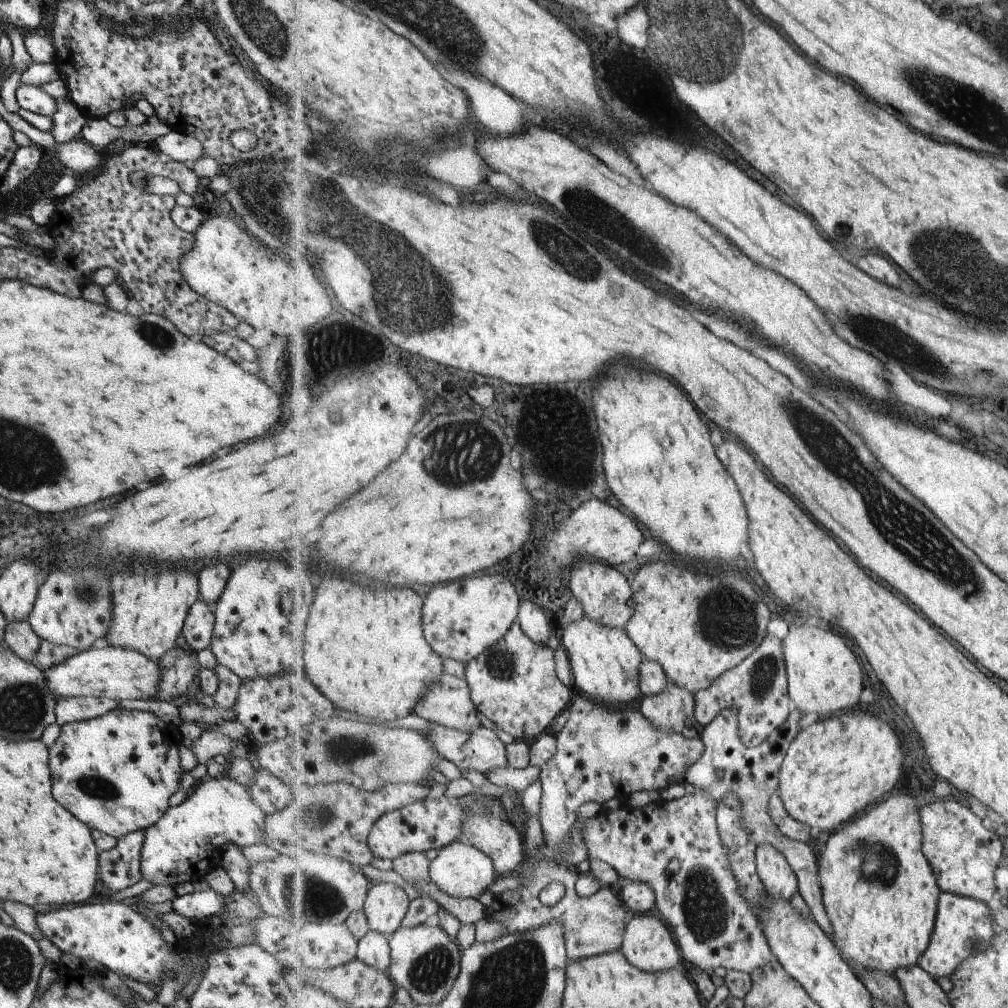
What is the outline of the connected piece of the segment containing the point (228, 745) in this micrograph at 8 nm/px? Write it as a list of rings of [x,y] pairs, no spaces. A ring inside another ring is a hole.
[[[217,729],[204,730],[191,742],[191,752],[198,764],[205,764],[216,755],[228,757],[236,746],[235,740],[223,736]]]

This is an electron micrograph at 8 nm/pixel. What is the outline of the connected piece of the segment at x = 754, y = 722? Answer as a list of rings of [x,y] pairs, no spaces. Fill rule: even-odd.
[[[769,633],[765,641],[753,655],[741,662],[737,668],[725,672],[717,678],[711,688],[699,690],[696,696],[696,716],[698,722],[707,729],[711,722],[725,712],[725,708],[738,708],[739,736],[748,747],[757,747],[789,720],[793,712],[793,702],[788,690],[788,669],[785,661],[783,640]]]

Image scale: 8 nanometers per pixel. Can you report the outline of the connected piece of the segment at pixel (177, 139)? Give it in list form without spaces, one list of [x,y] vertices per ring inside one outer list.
[[[172,129],[165,135],[158,136],[151,142],[156,152],[165,154],[172,161],[183,163],[185,160],[195,162],[197,158],[204,155],[202,144],[196,138],[186,135],[179,130]]]

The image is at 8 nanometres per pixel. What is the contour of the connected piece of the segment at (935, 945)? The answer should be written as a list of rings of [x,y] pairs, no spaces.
[[[942,892],[936,916],[936,928],[918,964],[927,969],[936,979],[940,979],[951,976],[964,960],[985,952],[992,945],[993,937],[997,932],[997,927],[994,927],[991,922],[990,906],[971,897]]]

